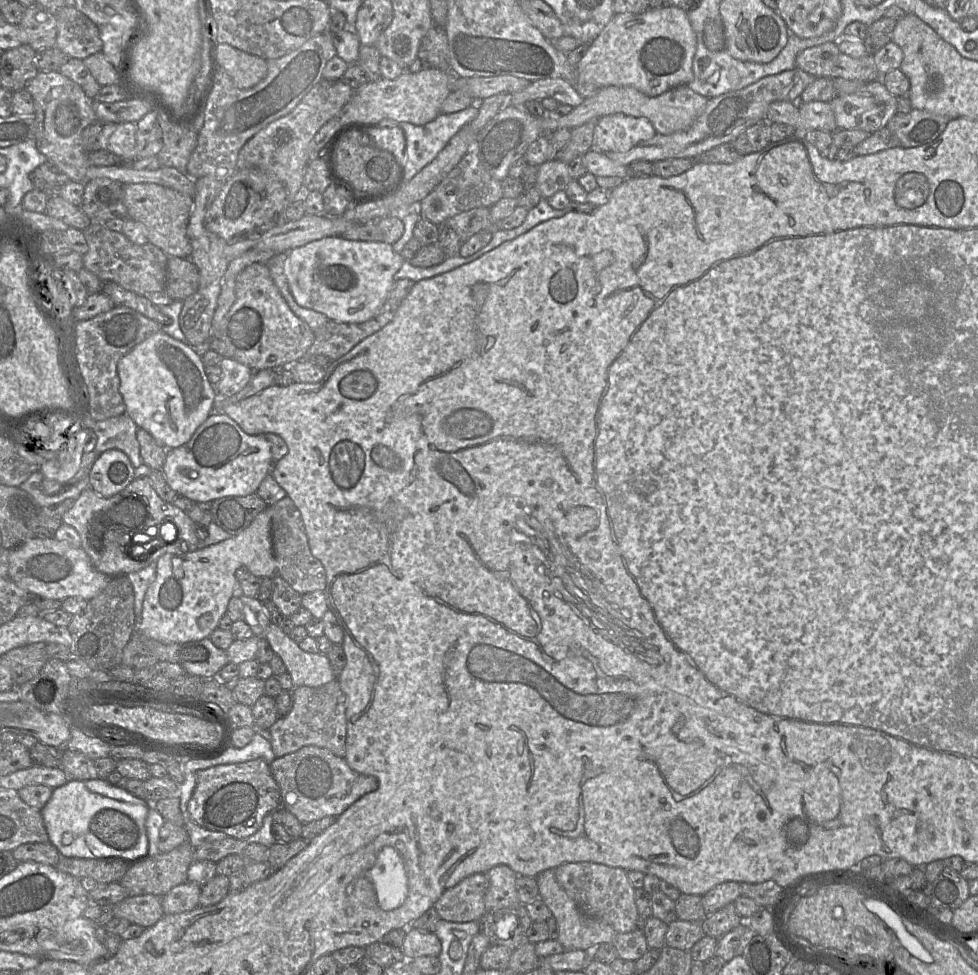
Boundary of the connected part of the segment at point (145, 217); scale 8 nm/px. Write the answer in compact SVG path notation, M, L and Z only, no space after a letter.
M154 183L126 184L123 189L127 217L144 224L148 242L160 248L167 256L190 258L192 247L187 227L194 199Z

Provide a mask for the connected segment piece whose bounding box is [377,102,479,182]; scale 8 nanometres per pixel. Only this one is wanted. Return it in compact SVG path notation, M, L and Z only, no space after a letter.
M474 102L469 107L454 113L439 113L436 118L424 125L414 125L408 122L399 123L394 120L382 120L377 126L400 126L405 135L405 159L403 165L404 182L410 181L419 171L434 160L438 153L447 145L450 139L465 125L468 125L478 115L478 104Z

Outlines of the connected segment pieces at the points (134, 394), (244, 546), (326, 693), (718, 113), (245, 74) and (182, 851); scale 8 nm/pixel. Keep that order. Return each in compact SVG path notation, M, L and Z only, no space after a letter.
M163 331L152 334L125 354L118 361L117 372L125 413L166 449L187 443L215 410L218 394L206 376L199 352Z
M269 506L245 530L229 539L193 552L160 556L156 578L145 594L136 630L162 643L187 643L209 638L226 614L229 600L238 592L235 573L240 567L246 567L260 578L276 576Z
M337 678L320 687L294 688L294 705L290 713L279 717L269 728L270 743L276 757L295 752L304 746L325 748L338 757L346 750L346 696Z
M798 68L763 77L740 90L710 98L702 114L687 130L668 135L656 133L651 139L639 142L626 152L605 154L616 164L624 166L639 160L653 163L668 158L693 159L714 147L730 143L748 127L765 121L771 103L775 101L797 102L814 79L814 76Z
M218 43L216 56L220 68L225 70L238 89L252 88L267 74L267 60L231 45Z
M189 841L167 853L147 857L142 862L130 864L129 869L119 882L129 896L155 895L164 896L174 887L188 881L188 868L193 861L194 848Z

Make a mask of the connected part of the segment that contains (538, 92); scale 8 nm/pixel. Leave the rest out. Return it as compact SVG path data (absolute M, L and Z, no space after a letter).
M545 78L530 82L523 90L509 95L506 104L522 107L530 100L553 98L559 104L577 107L584 100L577 87L562 78Z

